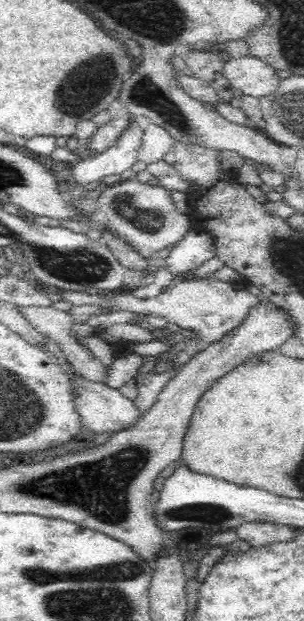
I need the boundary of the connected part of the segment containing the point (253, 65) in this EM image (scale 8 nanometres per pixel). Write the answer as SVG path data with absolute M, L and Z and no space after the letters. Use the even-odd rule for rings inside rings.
M241 55L237 59L228 59L225 77L244 95L262 98L279 89L281 80L277 67L269 65L257 56Z

